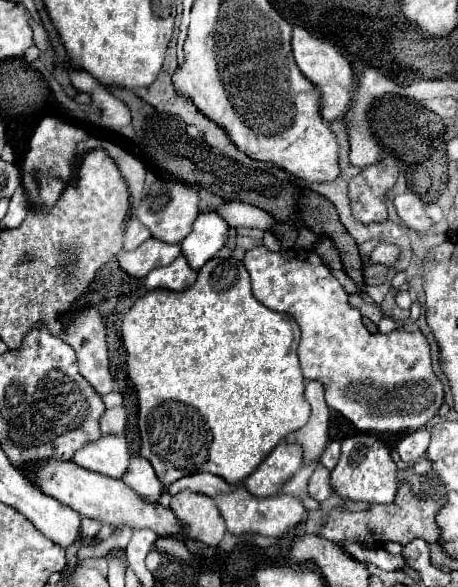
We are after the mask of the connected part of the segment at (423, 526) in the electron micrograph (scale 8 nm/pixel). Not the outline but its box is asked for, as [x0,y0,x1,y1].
[318,482,442,546]

